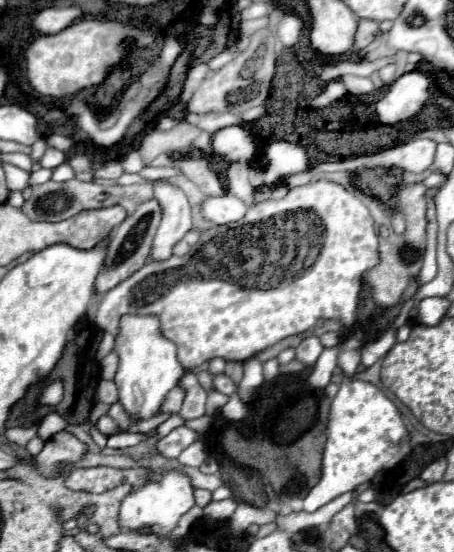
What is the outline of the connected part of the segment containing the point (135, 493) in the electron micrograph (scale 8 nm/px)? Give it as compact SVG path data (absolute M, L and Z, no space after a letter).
M164 469L158 481L146 481L142 487L132 489L120 507L120 525L128 529L144 529L154 531L156 535L168 535L178 519L194 505L194 487L190 477L180 469Z

